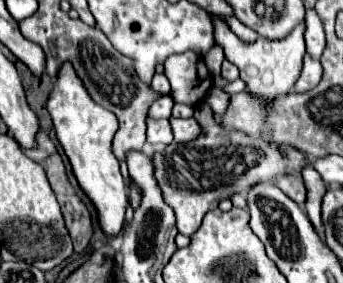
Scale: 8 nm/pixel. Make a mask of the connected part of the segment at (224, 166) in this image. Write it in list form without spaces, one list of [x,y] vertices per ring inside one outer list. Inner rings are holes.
[[[204,102],[196,108],[194,118],[202,132],[186,144],[172,142],[162,152],[154,154],[154,178],[162,190],[164,202],[176,214],[176,228],[184,236],[192,236],[204,214],[218,208],[220,200],[234,192],[244,192],[262,180],[274,180],[278,174],[294,174],[306,166],[306,156],[290,146],[266,144],[262,138],[250,138],[244,132],[226,130],[216,124],[210,106]],[[284,150],[284,154],[280,152]]]

